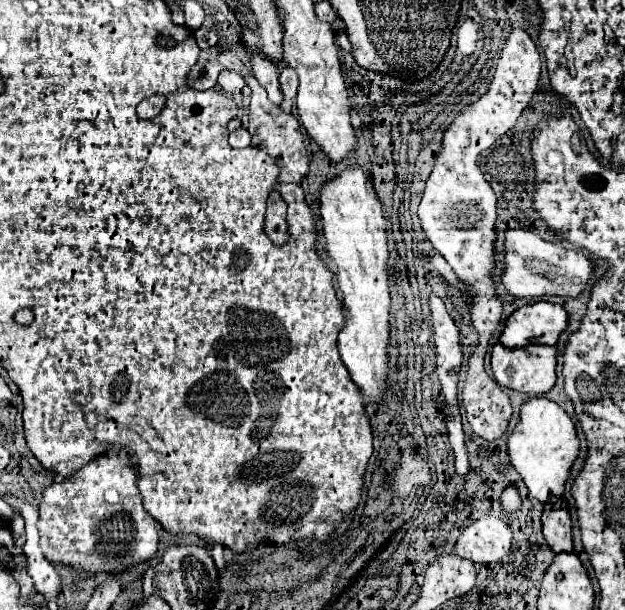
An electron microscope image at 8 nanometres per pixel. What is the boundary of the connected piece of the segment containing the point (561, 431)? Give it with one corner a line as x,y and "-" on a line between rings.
531,397
521,405
519,421
507,439
507,455
511,467
521,475
531,497
545,503
551,495
563,495
567,473
577,453
579,441
575,435
575,425
555,401
547,397

